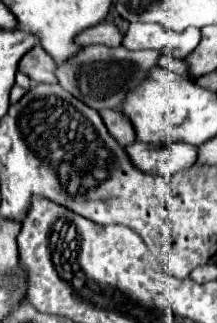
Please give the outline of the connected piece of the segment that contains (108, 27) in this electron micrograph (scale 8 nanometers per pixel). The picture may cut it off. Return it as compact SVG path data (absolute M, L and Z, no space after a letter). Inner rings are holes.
M102 21L100 25L94 25L76 37L76 43L82 47L96 45L96 43L102 43L108 47L120 47L122 41L124 41L124 33L110 21Z

